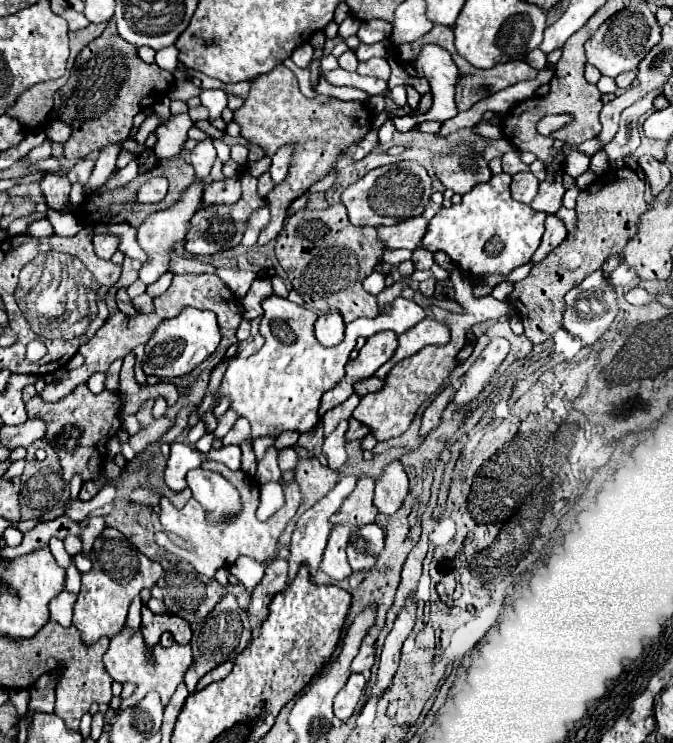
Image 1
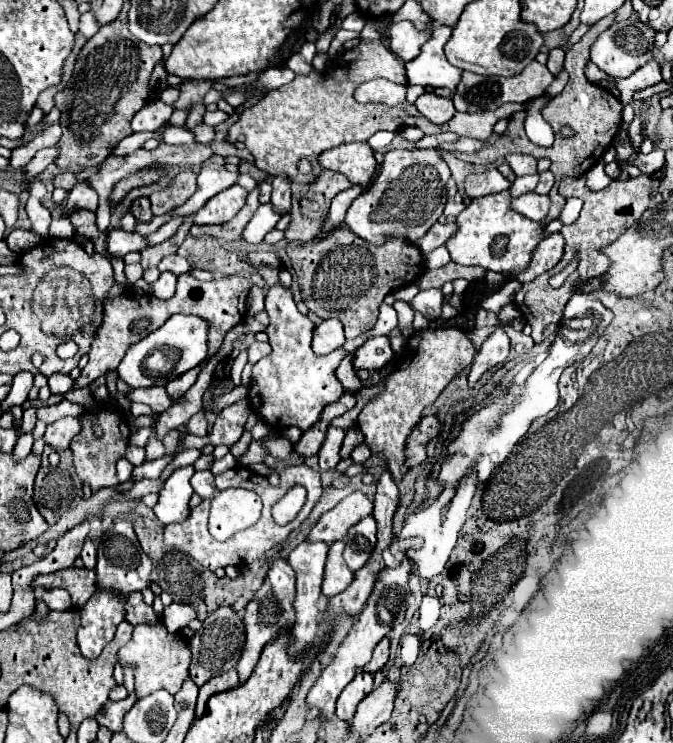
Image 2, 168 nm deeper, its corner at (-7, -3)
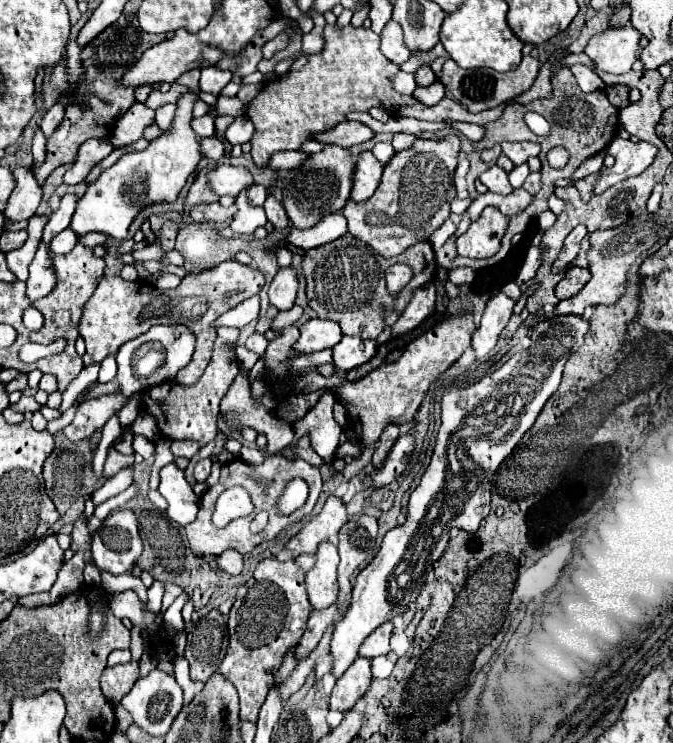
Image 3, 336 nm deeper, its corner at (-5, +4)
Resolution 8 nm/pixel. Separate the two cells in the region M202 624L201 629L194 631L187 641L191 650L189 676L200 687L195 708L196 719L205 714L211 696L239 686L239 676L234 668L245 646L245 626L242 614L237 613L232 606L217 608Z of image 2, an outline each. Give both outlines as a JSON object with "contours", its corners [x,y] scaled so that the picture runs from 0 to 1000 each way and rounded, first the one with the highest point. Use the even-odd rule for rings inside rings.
{"contours":[[[[345,816],[322,818],[300,840],[299,847],[288,849],[278,863],[284,875],[281,910],[296,925],[321,908],[330,908],[348,900],[364,869],[364,843],[360,826],[352,825]]],[[[342,900],[342,903],[330,906],[330,908],[321,908],[311,914],[305,922],[297,925],[290,953],[290,966],[296,968],[305,961],[308,946],[314,937],[342,930],[342,927],[349,927],[355,921],[355,910],[349,900]]]]}

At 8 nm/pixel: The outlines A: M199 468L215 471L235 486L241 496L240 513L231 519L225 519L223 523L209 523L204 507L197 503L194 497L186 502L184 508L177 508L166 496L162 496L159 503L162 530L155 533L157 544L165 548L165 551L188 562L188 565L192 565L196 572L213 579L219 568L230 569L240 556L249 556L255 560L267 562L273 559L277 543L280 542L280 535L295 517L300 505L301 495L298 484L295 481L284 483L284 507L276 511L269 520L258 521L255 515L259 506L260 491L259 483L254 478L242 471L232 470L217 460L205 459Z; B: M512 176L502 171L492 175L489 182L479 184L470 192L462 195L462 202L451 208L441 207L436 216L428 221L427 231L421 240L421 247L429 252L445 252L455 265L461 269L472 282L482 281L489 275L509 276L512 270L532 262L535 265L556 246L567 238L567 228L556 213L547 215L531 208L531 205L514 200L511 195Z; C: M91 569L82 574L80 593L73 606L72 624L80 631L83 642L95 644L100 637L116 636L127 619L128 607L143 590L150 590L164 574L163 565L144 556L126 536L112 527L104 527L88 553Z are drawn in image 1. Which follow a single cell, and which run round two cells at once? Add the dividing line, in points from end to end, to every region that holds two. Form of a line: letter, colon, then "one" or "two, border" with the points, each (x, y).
A: one
B: two, border (547, 215), (544, 221), (541, 240), (531, 255), (531, 260)
C: one

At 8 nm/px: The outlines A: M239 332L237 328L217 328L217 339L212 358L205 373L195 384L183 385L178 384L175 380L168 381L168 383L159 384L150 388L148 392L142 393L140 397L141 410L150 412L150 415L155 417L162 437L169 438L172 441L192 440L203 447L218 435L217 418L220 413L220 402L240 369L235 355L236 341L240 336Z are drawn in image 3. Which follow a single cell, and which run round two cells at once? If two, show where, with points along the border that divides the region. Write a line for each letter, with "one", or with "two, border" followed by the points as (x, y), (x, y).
A: one

